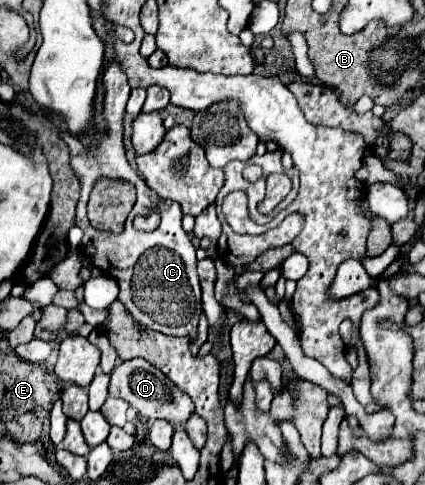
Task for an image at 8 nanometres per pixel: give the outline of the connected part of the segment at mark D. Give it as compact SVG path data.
M133 358L127 362L121 362L115 366L111 372L111 384L109 384L109 394L127 400L145 420L167 420L171 426L185 426L189 416L195 412L193 400L181 392L169 378L155 368L153 364L145 362L145 358Z

